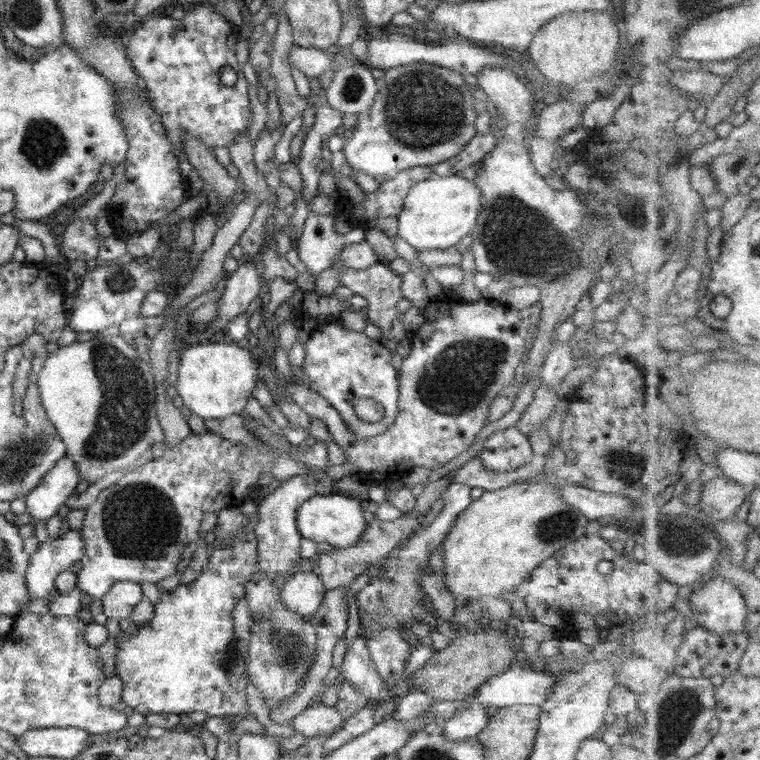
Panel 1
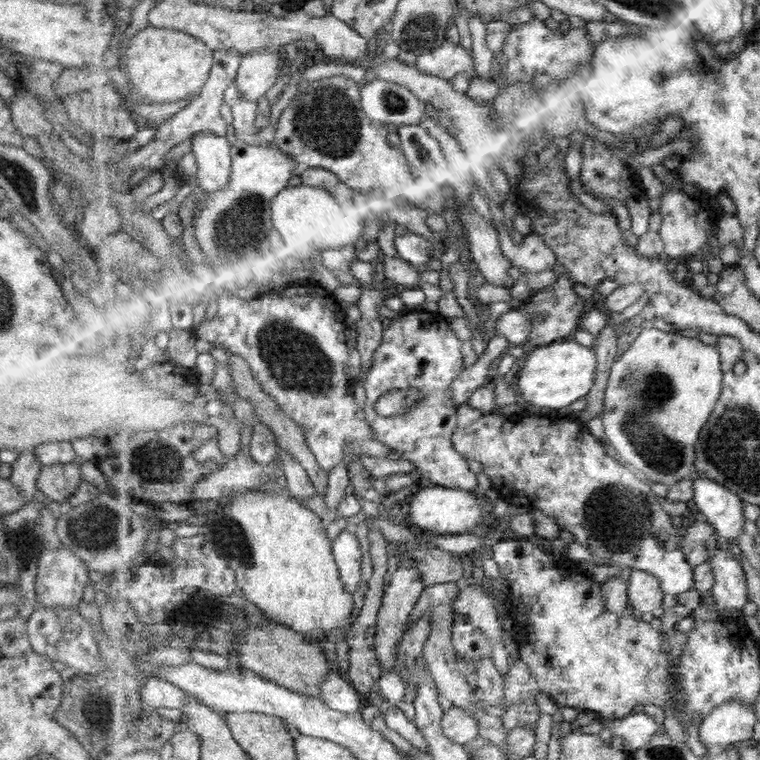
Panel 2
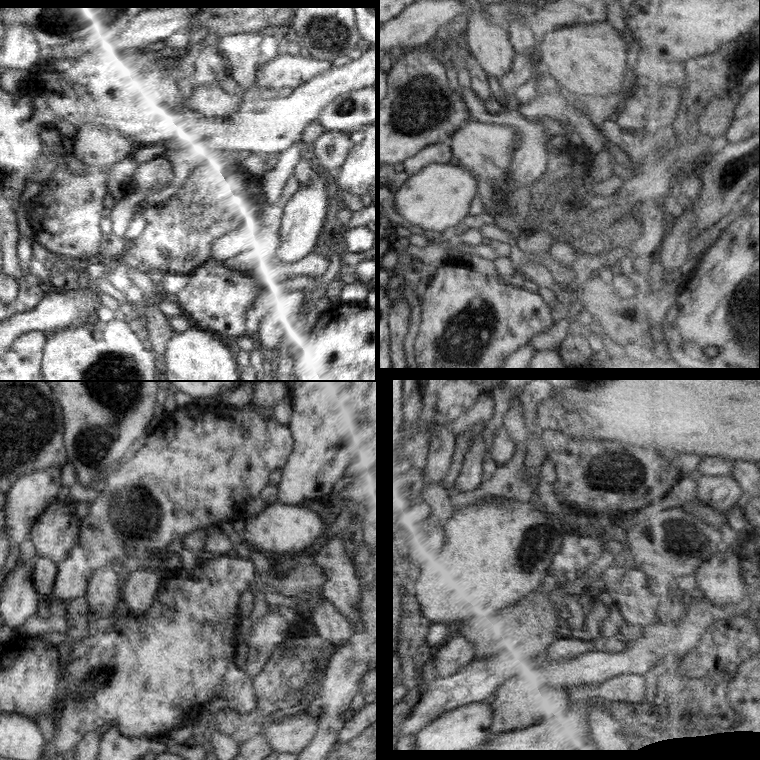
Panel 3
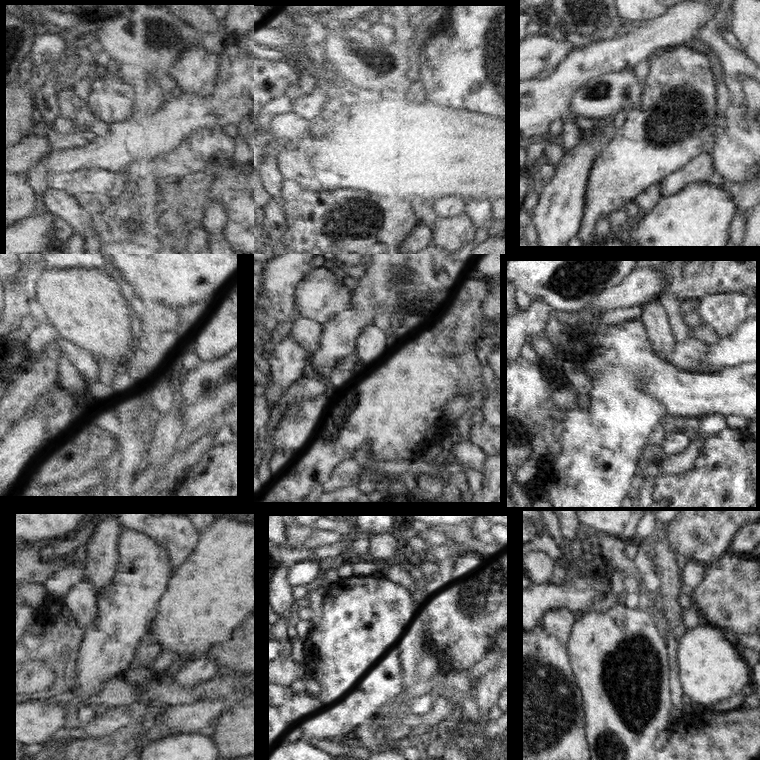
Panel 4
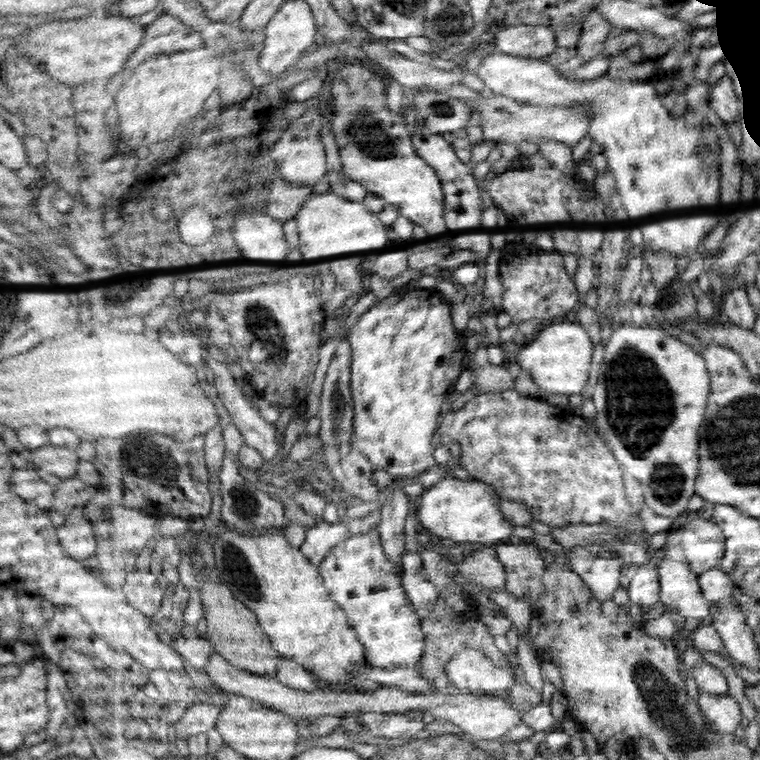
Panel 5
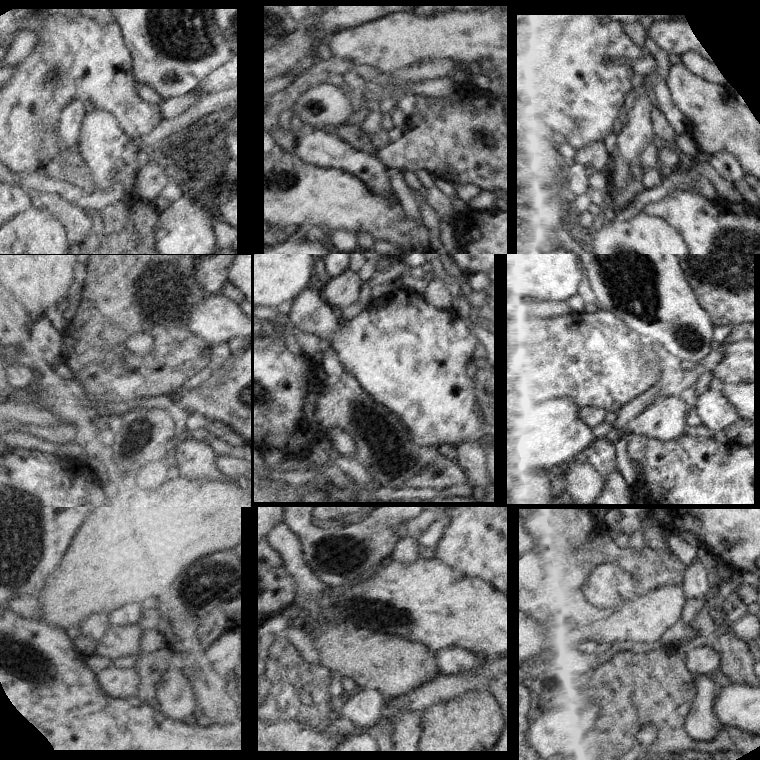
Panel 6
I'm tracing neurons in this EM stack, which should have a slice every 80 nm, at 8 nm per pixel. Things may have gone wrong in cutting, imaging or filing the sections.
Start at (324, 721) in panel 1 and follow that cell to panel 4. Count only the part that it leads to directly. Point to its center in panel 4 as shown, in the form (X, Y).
(32, 722)

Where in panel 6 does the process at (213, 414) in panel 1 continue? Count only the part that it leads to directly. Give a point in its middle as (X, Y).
(547, 269)

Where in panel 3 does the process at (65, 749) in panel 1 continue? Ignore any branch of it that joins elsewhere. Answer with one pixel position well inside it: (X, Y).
(14, 740)

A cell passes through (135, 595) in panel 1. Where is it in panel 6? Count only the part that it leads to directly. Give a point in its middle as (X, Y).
(717, 412)

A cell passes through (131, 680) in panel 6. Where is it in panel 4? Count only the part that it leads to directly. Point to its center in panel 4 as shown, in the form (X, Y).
(253, 10)

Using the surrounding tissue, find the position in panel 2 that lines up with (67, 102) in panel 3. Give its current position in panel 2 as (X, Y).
(674, 81)

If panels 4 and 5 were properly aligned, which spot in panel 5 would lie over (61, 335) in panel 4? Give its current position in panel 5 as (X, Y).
(199, 108)

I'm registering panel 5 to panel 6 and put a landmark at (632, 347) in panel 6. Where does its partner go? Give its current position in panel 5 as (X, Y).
(604, 472)

